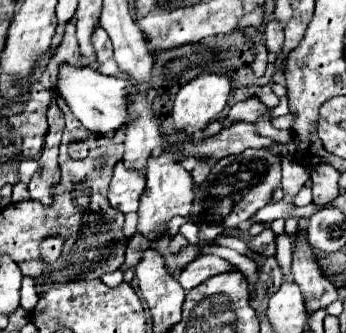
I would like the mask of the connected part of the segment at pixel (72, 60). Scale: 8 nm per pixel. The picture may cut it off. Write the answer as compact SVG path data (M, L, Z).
M75 18L67 22L65 26L65 34L63 34L63 40L61 44L57 46L57 50L53 52L47 68L49 68L49 74L51 74L51 82L55 84L55 72L57 72L57 66L61 62L69 62L69 64L79 64L79 44L77 44L77 36L75 36Z

